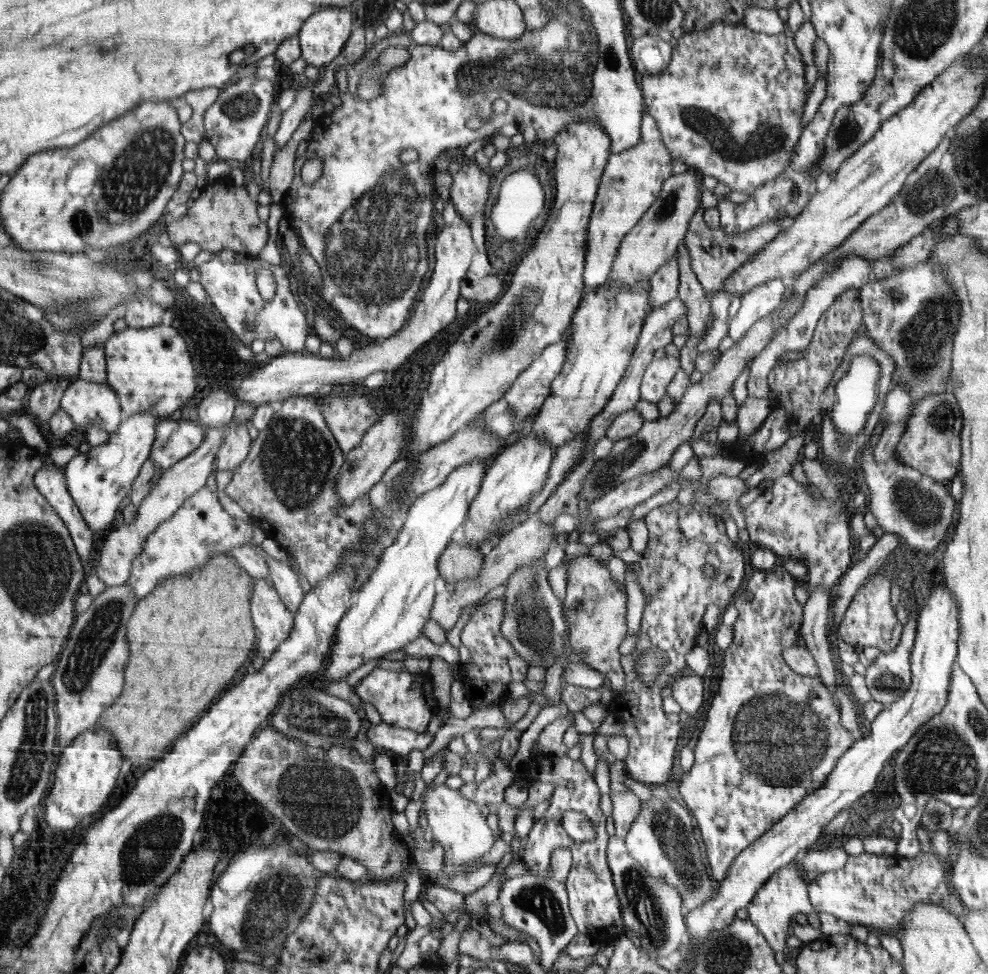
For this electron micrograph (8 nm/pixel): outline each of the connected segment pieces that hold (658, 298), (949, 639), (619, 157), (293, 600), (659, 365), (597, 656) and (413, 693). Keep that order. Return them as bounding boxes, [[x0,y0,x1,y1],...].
[[648,255,679,310],[684,585,960,947],[584,114,672,294],[266,555,305,619],[641,354,679,404],[563,556,628,696],[354,667,437,733]]

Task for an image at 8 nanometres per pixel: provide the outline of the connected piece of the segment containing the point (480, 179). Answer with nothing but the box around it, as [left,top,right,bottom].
[449,160,490,220]

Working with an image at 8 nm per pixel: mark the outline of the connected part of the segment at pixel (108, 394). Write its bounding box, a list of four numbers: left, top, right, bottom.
[60,378,124,434]

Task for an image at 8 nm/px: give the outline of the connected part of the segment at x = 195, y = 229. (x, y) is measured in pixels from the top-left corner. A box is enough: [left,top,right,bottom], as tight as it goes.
[166,182,268,257]

